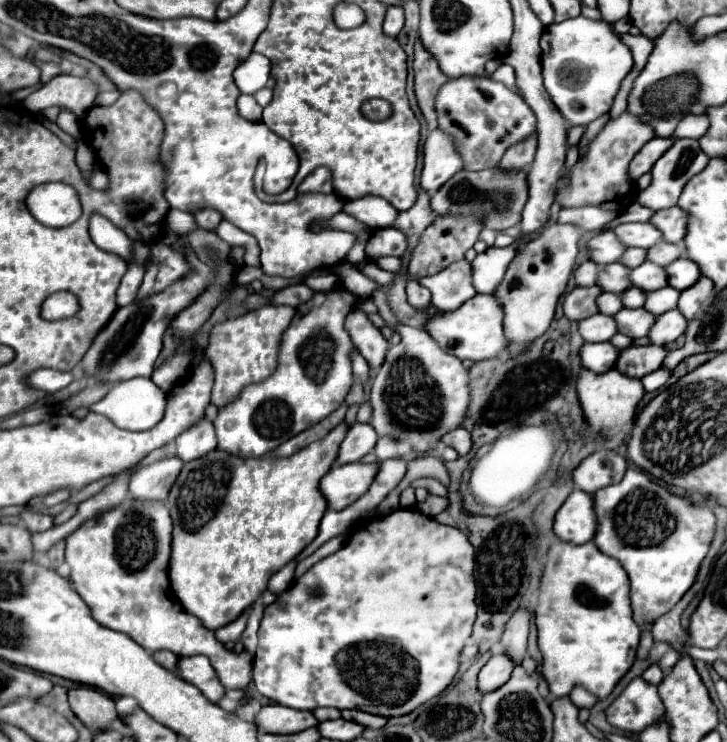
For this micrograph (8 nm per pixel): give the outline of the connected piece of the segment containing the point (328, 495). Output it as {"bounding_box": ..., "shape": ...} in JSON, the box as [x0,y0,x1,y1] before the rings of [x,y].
{"bounding_box":[320,463,378,509],"shape":[[[348,463],[348,465],[334,465],[322,479],[320,479],[320,493],[324,495],[330,509],[344,509],[352,505],[364,491],[368,491],[378,463]]]}

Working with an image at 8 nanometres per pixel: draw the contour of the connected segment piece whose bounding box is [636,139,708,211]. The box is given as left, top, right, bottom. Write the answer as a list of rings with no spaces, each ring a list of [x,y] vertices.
[[[676,139],[674,145],[652,167],[652,183],[650,183],[650,187],[636,193],[636,201],[644,207],[654,209],[654,211],[668,209],[668,207],[676,205],[684,185],[694,175],[698,175],[706,165],[708,165],[708,155],[700,149],[700,143],[696,139]]]

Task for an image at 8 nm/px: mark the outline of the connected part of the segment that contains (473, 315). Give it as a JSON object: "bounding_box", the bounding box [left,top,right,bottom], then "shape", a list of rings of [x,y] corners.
{"bounding_box":[426,295,508,361],"shape":[[[476,295],[456,311],[434,315],[428,321],[426,329],[440,343],[440,347],[444,347],[444,351],[460,359],[480,361],[480,359],[494,359],[508,349],[508,339],[504,337],[502,321],[504,311],[496,295]]]}

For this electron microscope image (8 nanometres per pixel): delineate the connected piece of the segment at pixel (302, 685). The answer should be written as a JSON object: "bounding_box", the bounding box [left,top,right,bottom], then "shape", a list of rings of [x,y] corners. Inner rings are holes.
{"bounding_box":[254,509,476,717],"shape":[[[396,509],[384,517],[374,517],[368,523],[356,527],[352,531],[352,539],[336,551],[334,555],[328,555],[320,563],[316,563],[312,569],[308,569],[296,583],[290,587],[290,591],[284,591],[276,603],[266,607],[264,619],[258,629],[258,649],[254,655],[254,683],[256,689],[286,707],[292,709],[306,709],[314,711],[318,707],[336,707],[336,709],[362,709],[370,711],[374,715],[384,717],[396,717],[406,715],[420,707],[424,701],[430,701],[432,697],[440,695],[454,679],[460,667],[460,651],[464,649],[468,637],[472,635],[472,625],[476,619],[476,581],[474,581],[474,551],[468,539],[460,535],[454,527],[442,525],[436,519],[430,519],[422,515],[418,509]],[[314,589],[320,589],[322,595],[312,595]]]}

